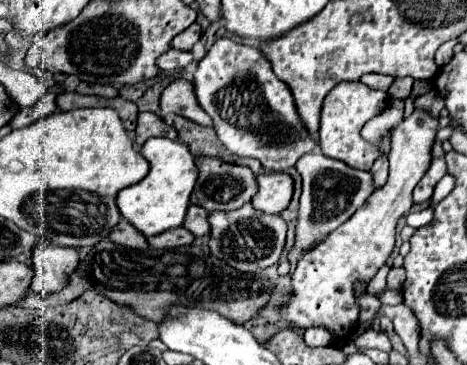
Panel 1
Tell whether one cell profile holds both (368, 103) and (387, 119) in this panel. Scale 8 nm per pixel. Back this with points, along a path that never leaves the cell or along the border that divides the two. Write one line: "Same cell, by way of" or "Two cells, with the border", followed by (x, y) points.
Two cells, with the border (390, 100), (384, 110), (364, 124), (361, 135), (364, 140), (381, 148), (383, 138), (387, 137), (389, 132), (394, 129)

